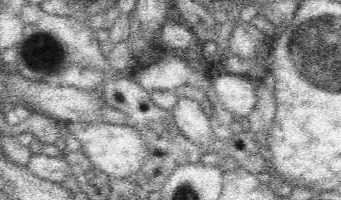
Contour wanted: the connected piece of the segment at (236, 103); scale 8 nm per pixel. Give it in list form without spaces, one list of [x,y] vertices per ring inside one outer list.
[[[221,74],[209,82],[209,91],[218,96],[226,110],[238,114],[238,119],[246,118],[254,110],[258,102],[258,88],[252,79],[243,75]]]

